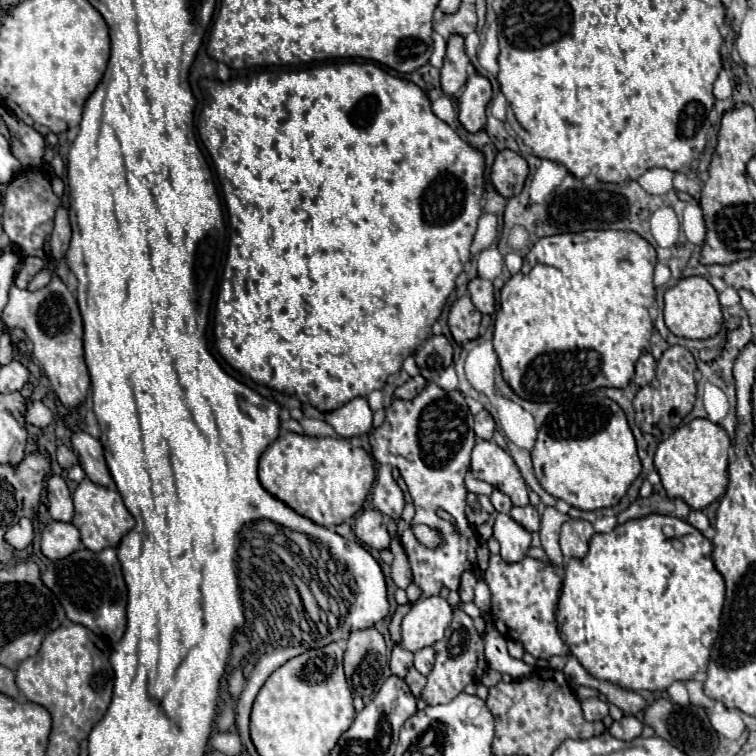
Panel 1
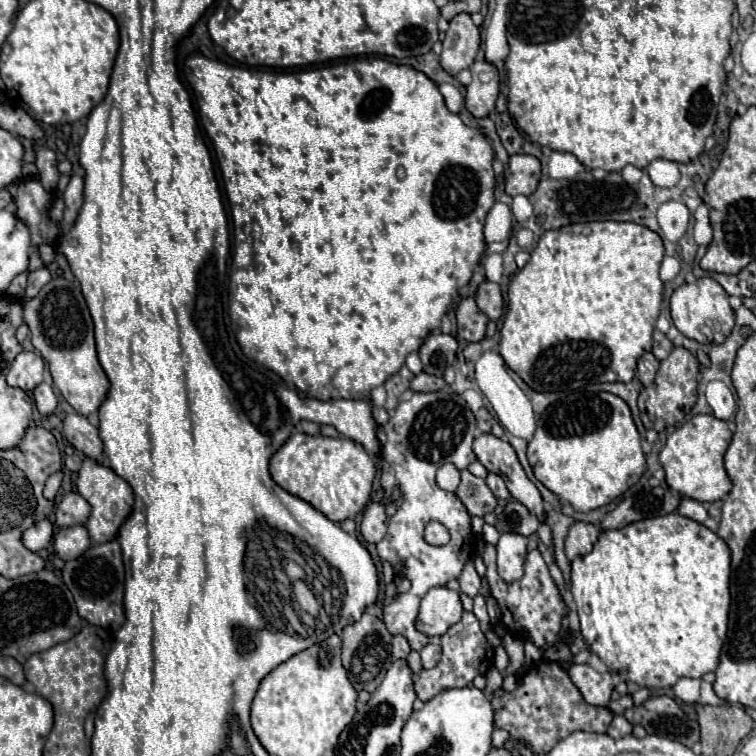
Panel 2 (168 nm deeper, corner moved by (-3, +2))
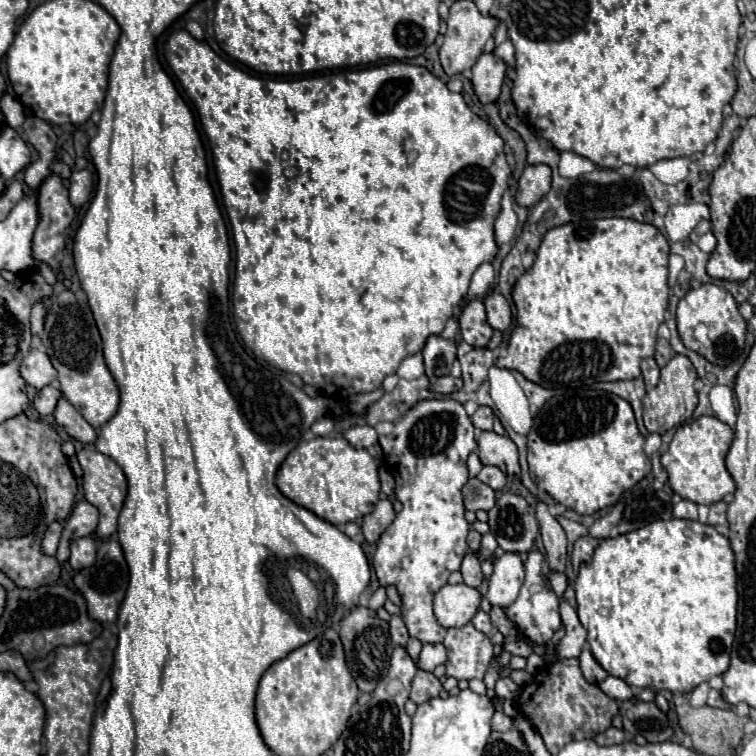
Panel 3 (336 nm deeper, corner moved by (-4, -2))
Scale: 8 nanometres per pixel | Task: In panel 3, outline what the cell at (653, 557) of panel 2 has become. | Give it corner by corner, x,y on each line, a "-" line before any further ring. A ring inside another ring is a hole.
656,520
640,530
600,540
594,558
590,564
582,564
578,578
574,582
576,600
578,600
578,616
582,626
588,632
588,644
594,658
600,666
616,678
622,678
628,686
634,688
654,688
654,690
670,690
670,692
690,692
700,682
708,682
712,676
722,676
730,666
730,652
736,632
736,612
738,612
738,592
736,592
736,568
734,568
734,552
730,548
728,538
724,538
714,526
700,524
696,520

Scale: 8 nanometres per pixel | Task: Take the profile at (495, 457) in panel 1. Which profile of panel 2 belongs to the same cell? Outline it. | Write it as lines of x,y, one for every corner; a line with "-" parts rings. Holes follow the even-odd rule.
481,434
473,442
473,452
477,460
487,468
487,472
493,472
505,480
511,496
517,502
521,502
529,512
537,514
539,520
545,518
543,498
535,488
535,484
527,478
509,442
495,438
493,434

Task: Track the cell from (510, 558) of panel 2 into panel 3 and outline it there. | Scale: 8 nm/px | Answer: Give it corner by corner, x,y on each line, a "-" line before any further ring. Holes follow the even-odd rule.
512,552
502,554
494,562
494,574
490,578
490,586
486,594
488,602
492,606
508,608
516,600
522,582
524,582
524,566
518,554

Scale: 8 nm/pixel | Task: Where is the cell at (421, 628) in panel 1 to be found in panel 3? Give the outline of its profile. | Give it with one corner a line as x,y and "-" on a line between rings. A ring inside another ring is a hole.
446,584
434,596
434,614
444,628
464,626
480,610
482,592
468,584

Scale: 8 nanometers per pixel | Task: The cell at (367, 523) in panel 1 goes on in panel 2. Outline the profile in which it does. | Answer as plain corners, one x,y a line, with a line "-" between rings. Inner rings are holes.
371,502
365,508
363,520
361,520
361,534
367,542
373,542
373,544
383,540
383,536
387,534
387,516
385,516
383,504

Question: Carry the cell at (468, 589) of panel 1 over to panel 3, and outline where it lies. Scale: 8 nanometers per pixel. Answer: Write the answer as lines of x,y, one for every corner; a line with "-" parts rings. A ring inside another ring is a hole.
466,554
464,560
462,560
460,572
462,572
462,576
464,576
464,584
474,586
474,588
480,588
484,574
482,574
482,570
480,570
480,562
478,562
476,556

